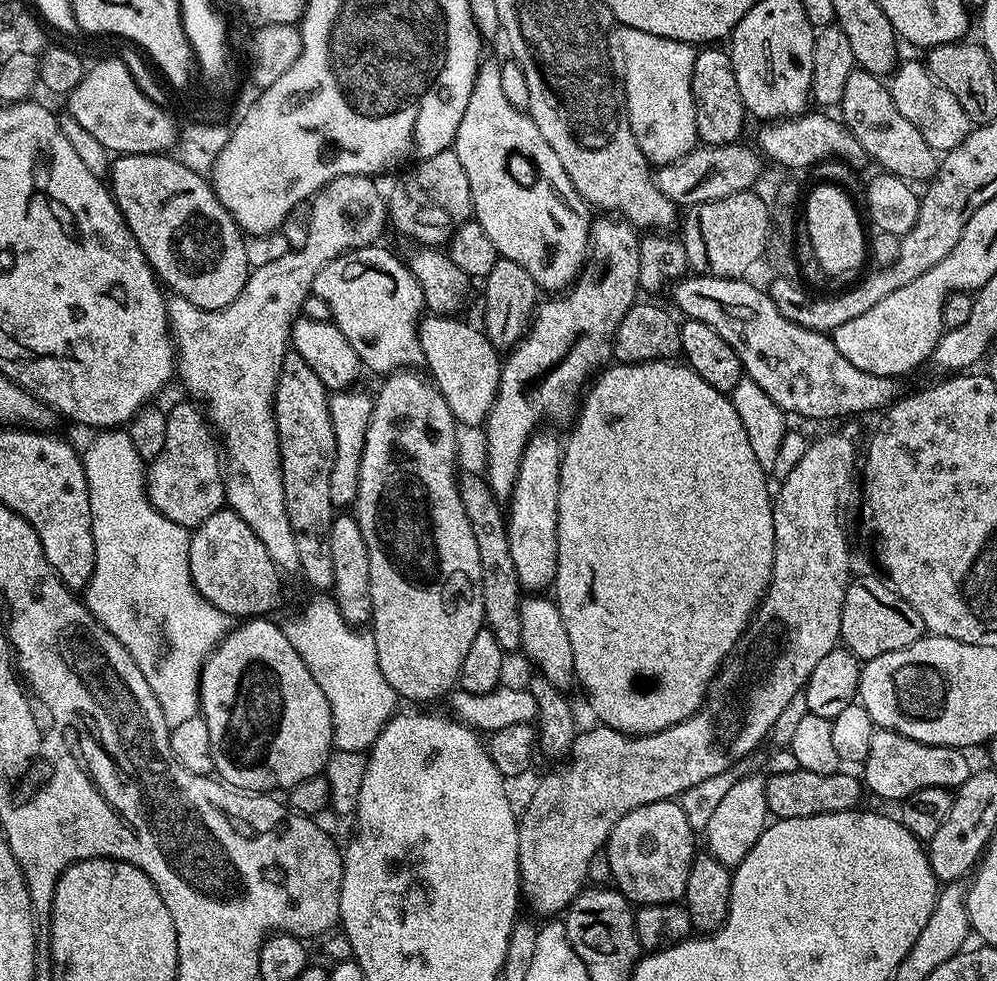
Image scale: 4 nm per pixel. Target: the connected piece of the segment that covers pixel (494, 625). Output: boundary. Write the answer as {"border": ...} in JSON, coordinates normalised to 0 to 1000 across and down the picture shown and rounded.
{"border":[[[462,484],[459,492],[467,528],[471,528],[471,540],[475,540],[475,552],[479,552],[479,577],[483,581],[485,634],[495,646],[495,650],[499,650],[499,659],[504,659],[506,666],[514,667],[514,664],[522,661],[524,650],[522,633],[524,600],[520,593],[520,581],[516,581],[516,569],[512,569],[508,522],[484,484]]]}

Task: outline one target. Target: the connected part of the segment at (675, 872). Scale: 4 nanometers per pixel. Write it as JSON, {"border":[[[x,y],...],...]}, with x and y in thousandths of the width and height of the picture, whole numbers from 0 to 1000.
{"border":[[[677,814],[652,818],[643,824],[634,824],[616,842],[610,851],[608,867],[612,875],[612,887],[617,904],[635,923],[672,922],[676,915],[685,914],[692,875],[699,872],[699,849],[691,845],[688,830]]]}

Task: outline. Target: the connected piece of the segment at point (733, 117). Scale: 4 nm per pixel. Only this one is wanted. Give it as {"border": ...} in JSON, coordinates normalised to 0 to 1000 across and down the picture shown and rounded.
{"border":[[[706,47],[696,59],[694,95],[698,101],[698,138],[703,148],[736,147],[743,142],[748,111],[736,80],[734,58],[722,47]]]}

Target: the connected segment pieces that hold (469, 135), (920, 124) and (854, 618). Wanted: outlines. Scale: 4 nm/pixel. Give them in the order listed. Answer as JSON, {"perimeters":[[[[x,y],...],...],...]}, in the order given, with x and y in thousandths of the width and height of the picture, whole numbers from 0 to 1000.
{"perimeters":[[[[482,60],[481,70],[475,80],[475,92],[471,92],[471,104],[463,124],[459,124],[459,137],[455,154],[467,173],[467,186],[471,186],[473,220],[487,234],[491,247],[495,247],[498,258],[507,265],[520,267],[532,283],[536,283],[539,295],[550,300],[562,300],[578,288],[590,264],[594,239],[595,217],[592,209],[576,194],[560,157],[552,153],[552,145],[544,141],[544,133],[535,124],[525,110],[518,110],[504,96],[504,75],[498,62]]],[[[908,60],[894,74],[893,91],[897,106],[901,114],[910,121],[925,137],[936,155],[946,157],[957,153],[969,141],[969,137],[975,134],[977,127],[972,122],[969,112],[961,108],[961,100],[953,96],[944,86],[931,74],[922,60]]],[[[882,586],[852,590],[847,601],[843,650],[846,660],[856,665],[864,675],[877,672],[883,667],[903,664],[923,652],[929,641],[921,622],[902,608]]]]}

